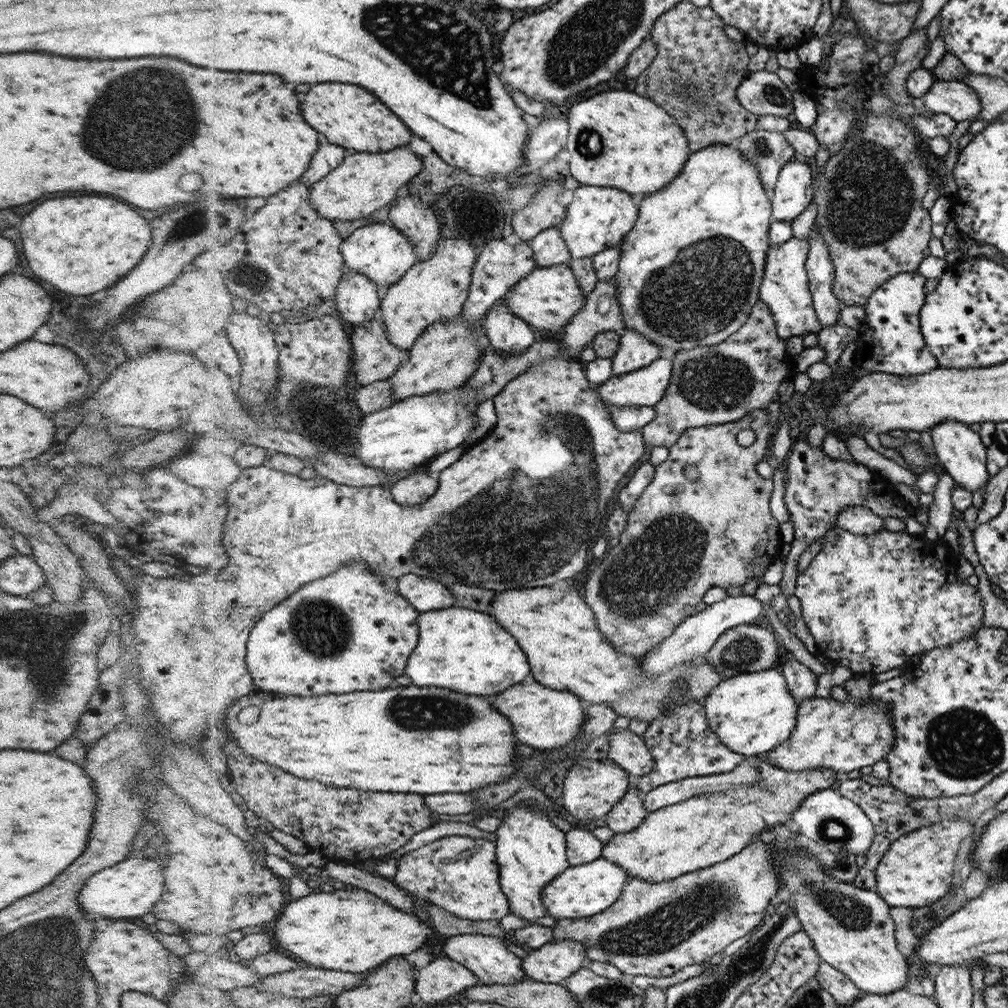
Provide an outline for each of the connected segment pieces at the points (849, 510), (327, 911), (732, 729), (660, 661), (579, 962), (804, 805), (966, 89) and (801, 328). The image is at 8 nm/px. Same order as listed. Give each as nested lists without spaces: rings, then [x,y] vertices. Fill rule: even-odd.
[[[846,505],[836,519],[836,525],[857,535],[872,535],[884,531],[884,517],[878,516],[871,508],[860,505]]]
[[[350,888],[336,889],[331,892],[312,892],[302,900],[289,901],[282,916],[275,922],[274,939],[276,944],[292,956],[300,956],[304,962],[328,970],[344,970],[344,972],[368,972],[370,968],[382,967],[388,960],[396,956],[408,956],[420,950],[426,942],[432,940],[434,928],[420,920],[420,916],[402,912],[400,908],[390,904],[382,906],[384,898],[372,891]]]
[[[770,669],[723,678],[702,702],[711,728],[729,749],[742,755],[756,756],[775,750],[791,738],[798,726],[799,701],[792,696],[783,671]]]
[[[754,595],[727,596],[726,598],[707,605],[704,610],[697,612],[696,616],[690,616],[667,639],[658,647],[654,647],[646,653],[640,669],[652,673],[652,675],[663,676],[666,671],[672,670],[672,667],[680,666],[690,659],[703,658],[712,646],[715,646],[720,635],[731,630],[731,628],[740,625],[753,624],[753,622],[762,614],[764,610],[763,601]]]
[[[562,939],[533,949],[523,960],[526,979],[544,983],[563,983],[570,975],[584,968],[587,948],[582,941]]]
[[[832,788],[808,796],[800,803],[792,818],[800,826],[800,834],[824,846],[828,852],[854,855],[856,860],[868,853],[875,836],[874,826],[860,809],[859,804],[845,798],[838,790]]]
[[[936,80],[921,98],[911,98],[918,116],[925,116],[924,112],[930,110],[934,114],[948,114],[957,123],[978,116],[982,109],[974,89],[962,80]]]
[[[790,238],[782,244],[775,244],[768,251],[767,274],[760,285],[759,301],[771,310],[780,337],[804,338],[811,333],[823,331],[811,296],[810,277],[807,275],[807,256],[810,254],[810,241]]]

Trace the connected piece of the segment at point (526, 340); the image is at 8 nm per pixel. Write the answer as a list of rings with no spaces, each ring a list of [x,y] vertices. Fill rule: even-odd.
[[[506,296],[491,311],[483,322],[484,340],[500,356],[520,356],[537,342],[535,332],[526,321],[516,317],[505,304]]]

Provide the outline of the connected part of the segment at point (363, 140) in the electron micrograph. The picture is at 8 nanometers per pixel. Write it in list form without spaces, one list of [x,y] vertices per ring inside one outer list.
[[[320,84],[310,90],[304,102],[304,116],[316,124],[320,132],[328,134],[334,144],[352,148],[357,152],[379,153],[409,145],[414,130],[392,108],[366,88],[354,84]]]

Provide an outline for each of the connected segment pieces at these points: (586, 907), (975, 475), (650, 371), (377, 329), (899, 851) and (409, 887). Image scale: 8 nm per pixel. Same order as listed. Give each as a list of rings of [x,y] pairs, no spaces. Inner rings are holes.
[[[601,857],[586,864],[568,867],[543,891],[543,903],[547,907],[548,916],[557,920],[584,919],[599,915],[620,898],[629,879],[627,869],[622,865]]]
[[[948,420],[931,428],[931,435],[936,456],[944,468],[944,472],[952,475],[954,480],[962,488],[970,492],[978,492],[987,486],[991,475],[987,469],[987,446],[982,438],[970,429],[968,424],[958,420]]]
[[[664,355],[648,367],[628,375],[610,378],[602,386],[593,386],[601,404],[622,407],[653,407],[667,394],[674,365],[671,355]]]
[[[376,318],[368,324],[360,324],[351,336],[356,346],[356,384],[366,386],[391,380],[412,359],[412,350],[398,348],[387,334],[384,319]]]
[[[946,820],[918,828],[892,842],[876,868],[876,892],[893,907],[926,907],[953,893],[954,862],[962,840],[972,836],[975,822]]]
[[[449,836],[441,838],[433,844],[428,844],[419,850],[410,852],[398,862],[398,871],[394,876],[395,882],[403,889],[428,900],[432,904],[444,907],[459,918],[467,920],[501,920],[511,913],[511,902],[503,892],[499,883],[499,864],[495,842],[486,838],[468,836]]]

